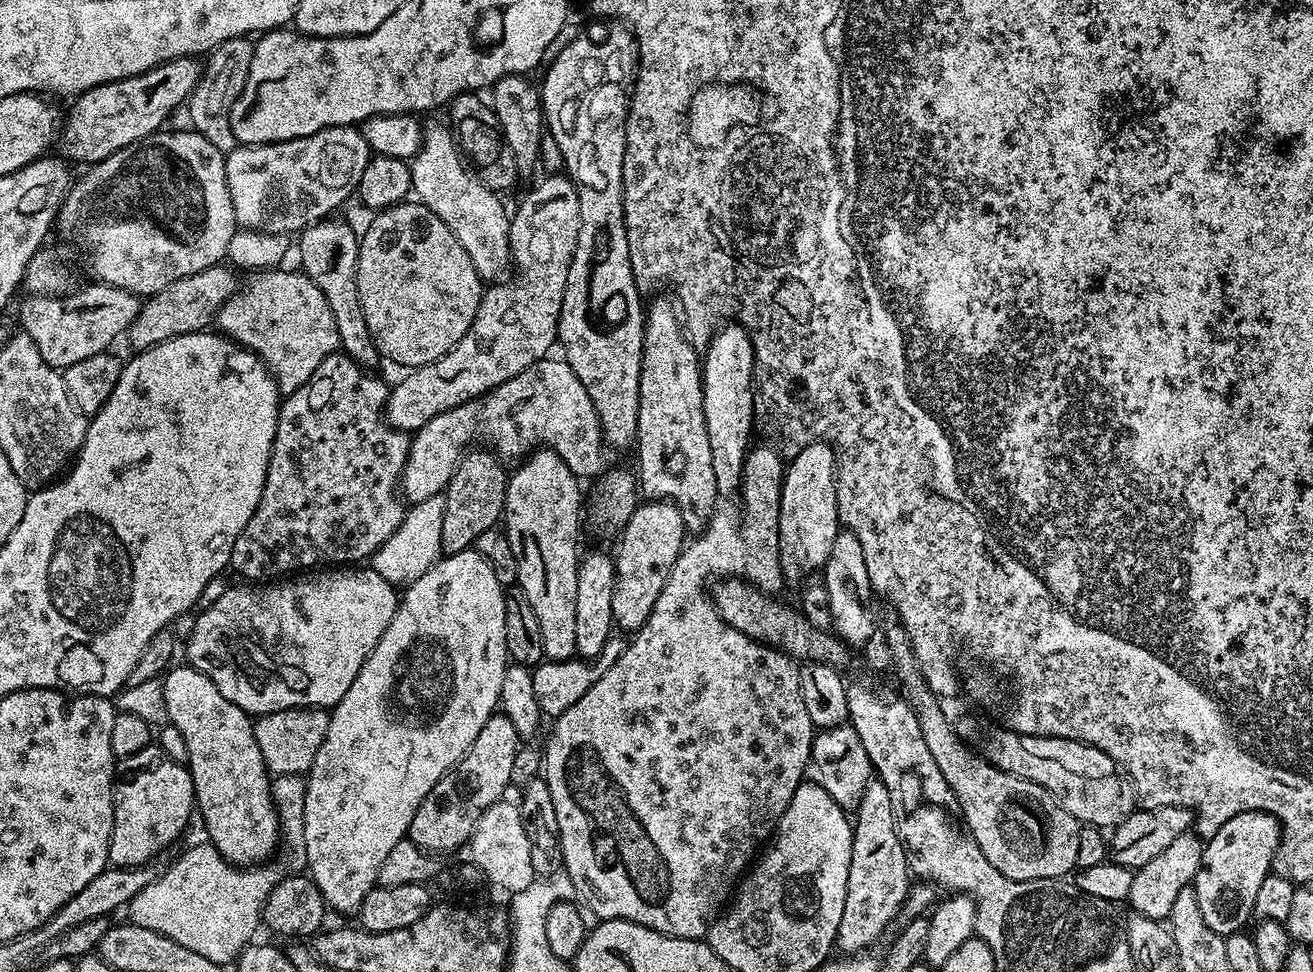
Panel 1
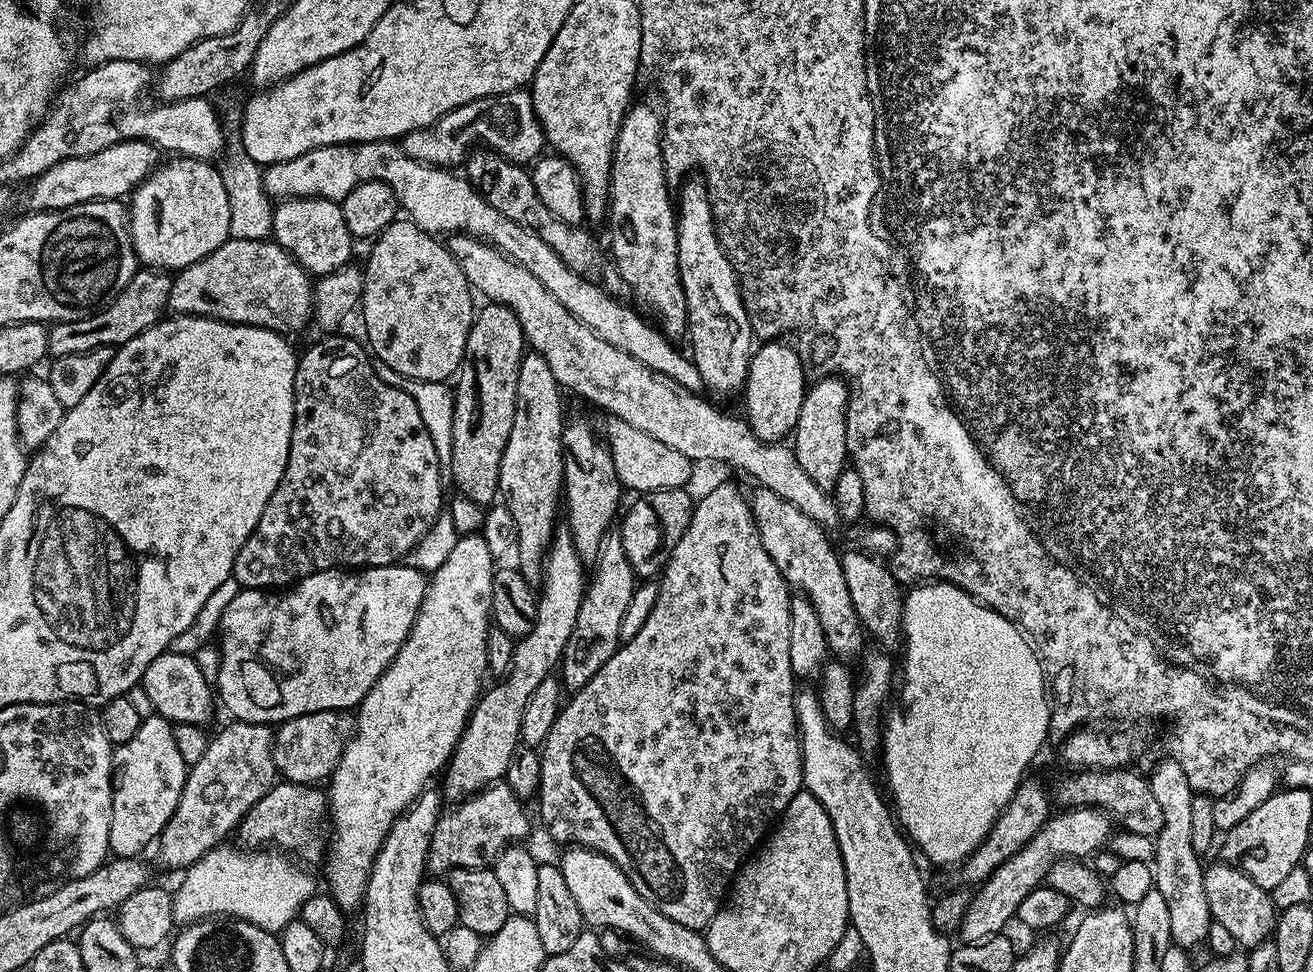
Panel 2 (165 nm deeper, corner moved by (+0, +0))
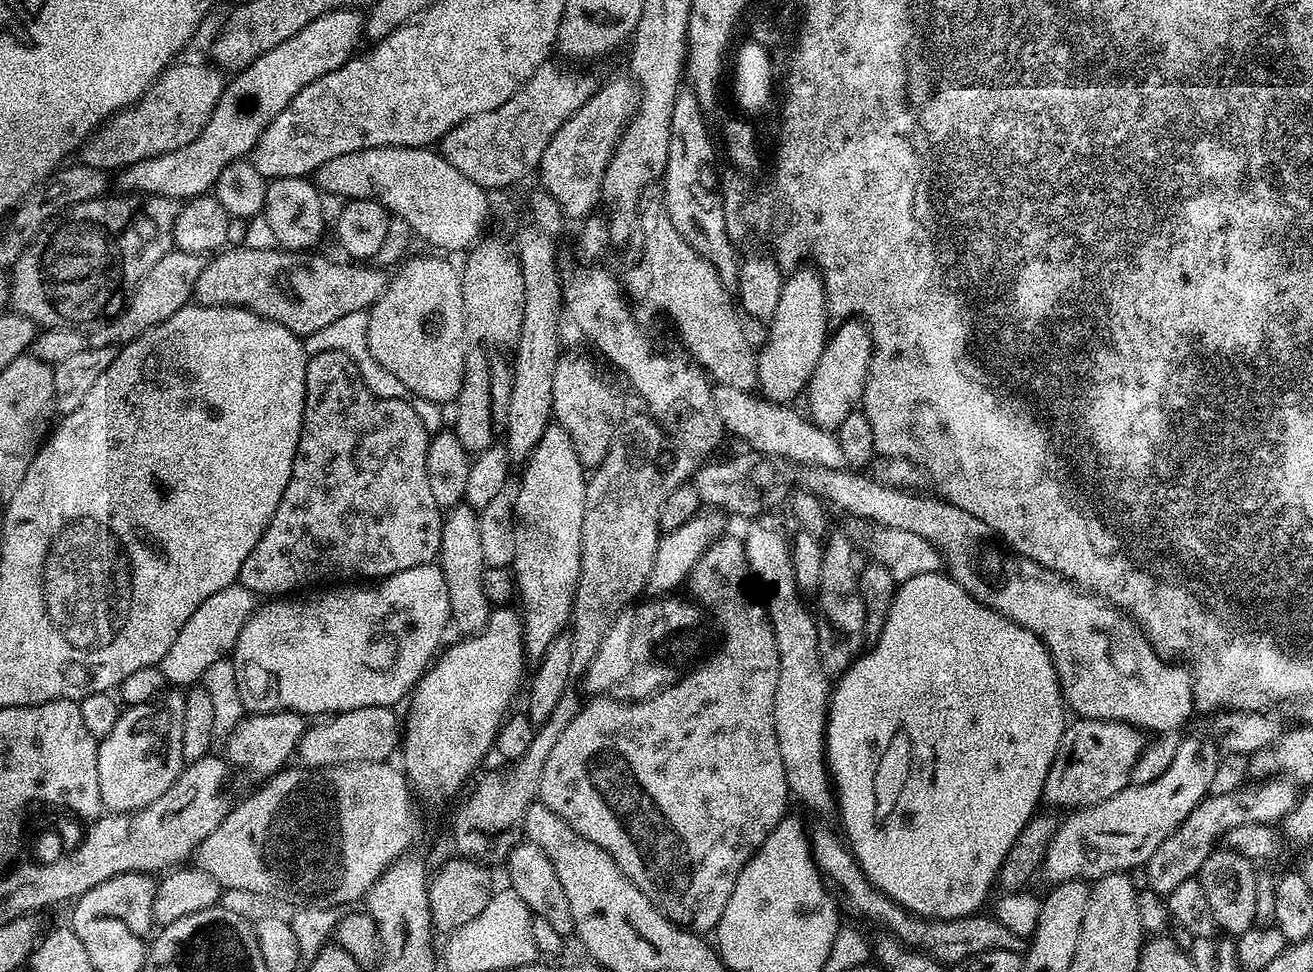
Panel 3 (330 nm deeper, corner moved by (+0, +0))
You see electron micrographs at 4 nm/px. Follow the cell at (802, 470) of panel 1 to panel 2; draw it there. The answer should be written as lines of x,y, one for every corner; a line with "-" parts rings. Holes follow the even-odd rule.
839,375
822,376
816,384
807,389
802,402
802,414
798,414
798,422
794,429
796,444
794,451
798,458
798,466
810,474
810,478
825,490
835,489
836,479
841,476
848,460
846,446
846,422
848,421
849,385

